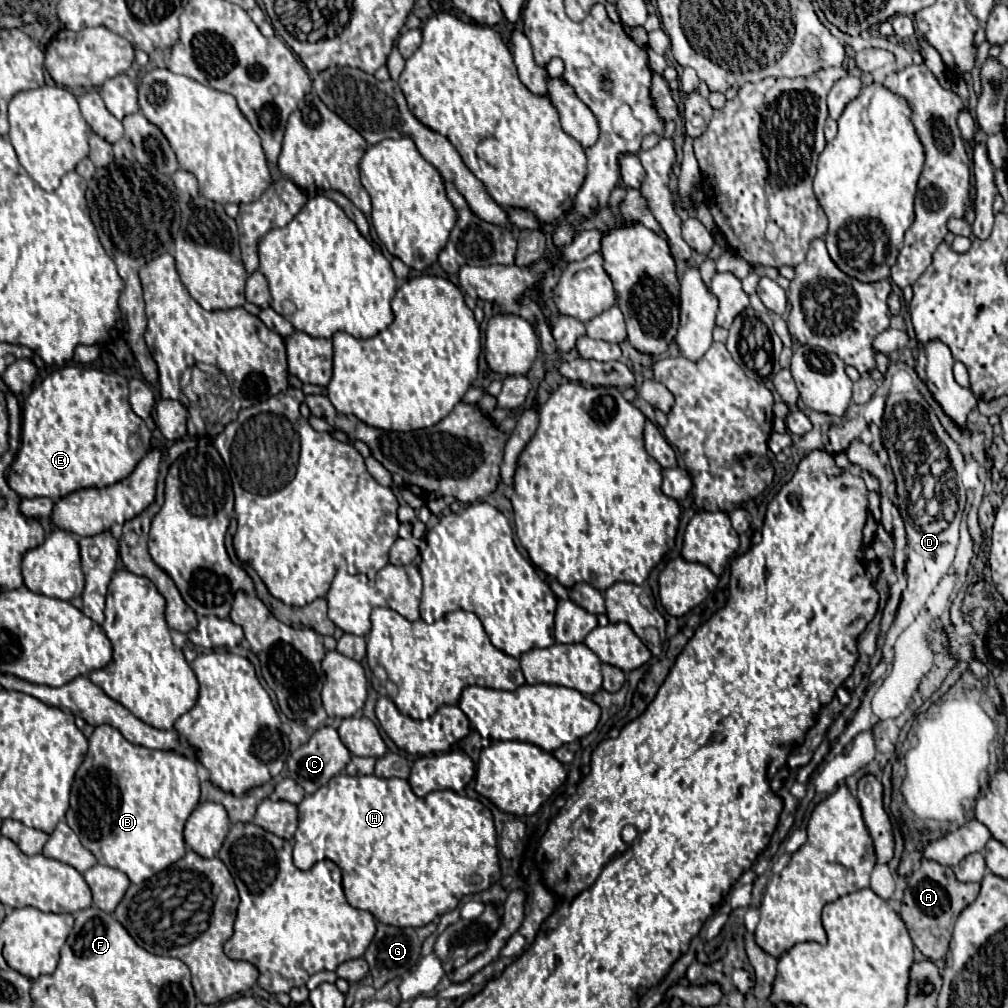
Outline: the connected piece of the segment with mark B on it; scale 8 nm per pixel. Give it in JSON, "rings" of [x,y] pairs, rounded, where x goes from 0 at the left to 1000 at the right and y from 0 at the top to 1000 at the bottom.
{"rings":[[[97,719],[87,733],[87,749],[75,765],[71,777],[65,816],[99,858],[119,862],[129,870],[131,876],[141,876],[183,850],[185,836],[181,824],[185,813],[196,799],[196,791],[198,777],[194,769],[194,755],[175,745],[159,745],[133,739],[125,735],[121,727],[111,719]]]}

